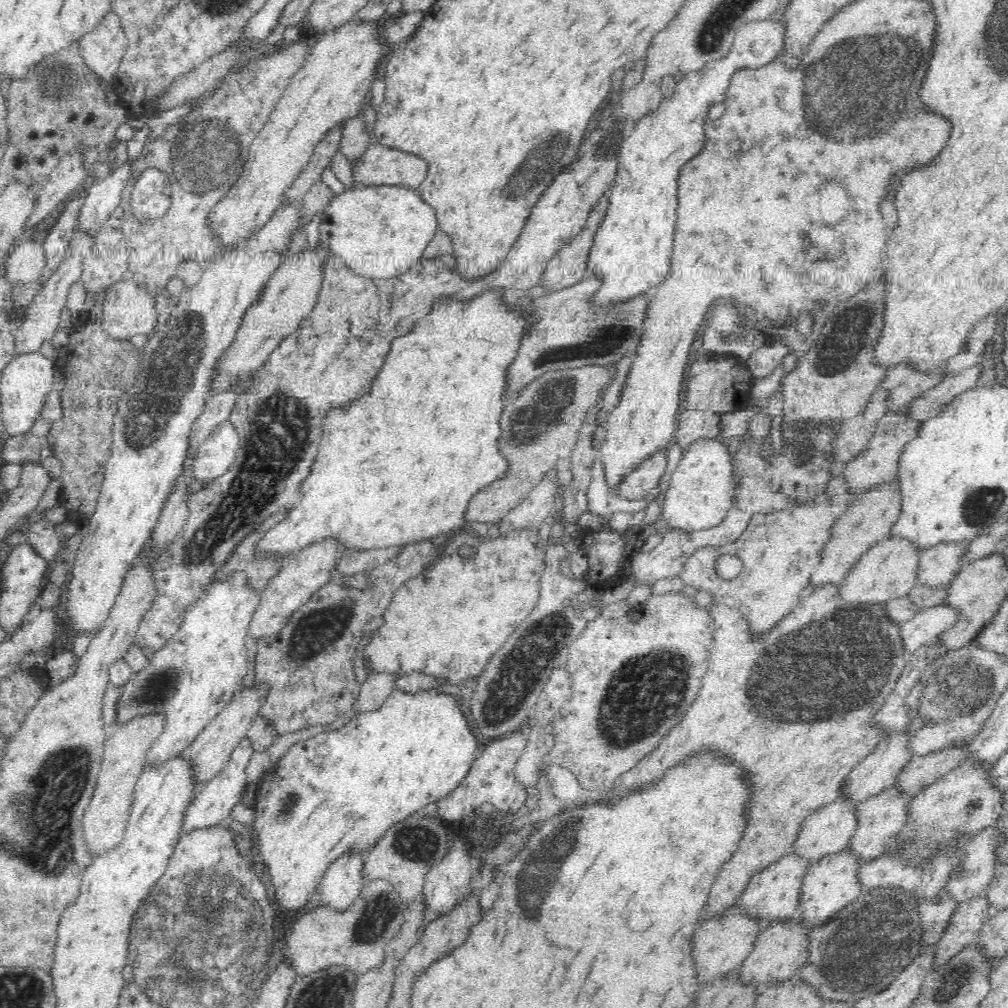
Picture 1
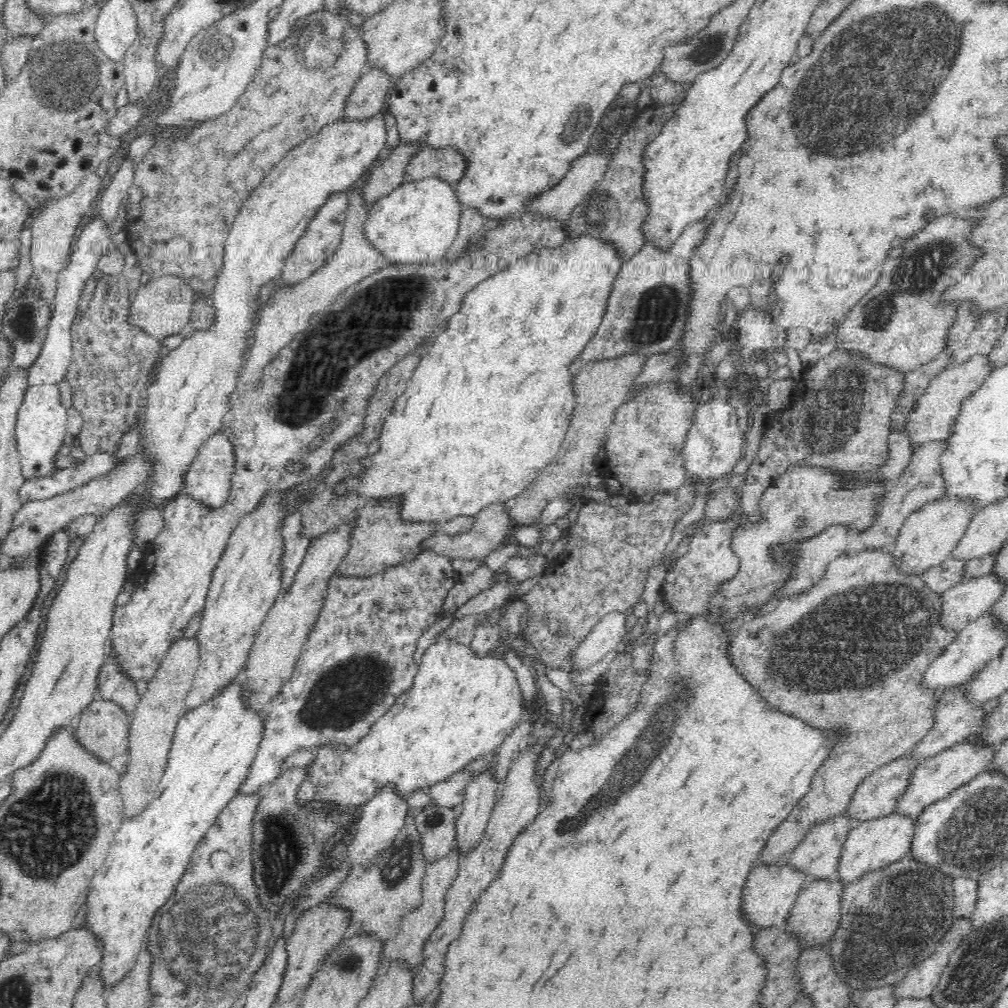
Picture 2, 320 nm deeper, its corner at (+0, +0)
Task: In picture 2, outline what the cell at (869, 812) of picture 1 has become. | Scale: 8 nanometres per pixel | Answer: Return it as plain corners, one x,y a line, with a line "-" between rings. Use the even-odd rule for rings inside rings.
970,739
952,748
948,748
936,756
918,761
914,772
910,774
903,791
895,798
895,812
905,818
915,819
930,804
948,798
957,788
970,783
980,774
984,774
990,766
993,749
989,746
976,745

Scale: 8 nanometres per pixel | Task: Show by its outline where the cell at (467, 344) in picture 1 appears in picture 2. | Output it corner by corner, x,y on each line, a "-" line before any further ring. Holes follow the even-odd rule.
584,236
574,240
568,239
558,248
544,248
540,252
516,259
508,269
486,277
474,288
468,290
462,298
459,309
447,318
444,327
435,336
430,347
424,349
418,367
407,380
403,393
394,399
389,413
381,422
381,429
377,436
377,451
368,453
357,460
357,464
361,466
361,473
350,473
333,484
332,498
342,500
344,496
354,494
354,496
360,496
363,502
376,500
376,503
382,503
384,500
384,503
394,503
395,500
400,500
397,512
399,512
401,522
441,524
457,516
475,517
488,506
504,504
506,500
520,494
541,468
548,465
550,460
557,455
560,443
564,440
569,414
574,404
571,378
576,367
571,367
571,365
599,325
603,306
610,294
611,282
622,263
610,244

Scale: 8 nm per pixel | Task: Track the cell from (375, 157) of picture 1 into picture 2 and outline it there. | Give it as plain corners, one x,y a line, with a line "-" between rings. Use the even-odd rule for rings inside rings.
423,147
413,152
403,172
403,182
425,178
443,180
453,185
463,173
465,160
451,148

